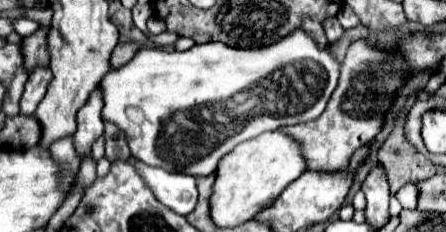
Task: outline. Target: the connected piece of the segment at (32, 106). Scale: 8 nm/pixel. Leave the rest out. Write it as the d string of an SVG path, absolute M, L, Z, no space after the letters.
M36 68L28 82L26 82L26 90L22 94L22 100L20 100L20 112L22 114L32 114L38 106L38 102L44 98L46 94L46 86L50 82L52 74L48 68Z

